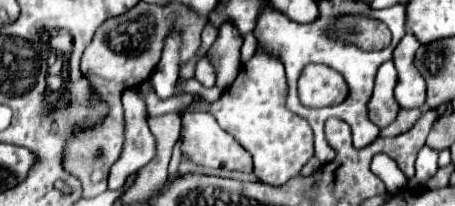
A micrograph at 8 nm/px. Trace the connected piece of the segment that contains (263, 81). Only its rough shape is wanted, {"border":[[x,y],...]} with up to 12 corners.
{"border":[[266,49],[214,103],[194,93],[268,185],[314,155],[312,129],[284,107],[282,61]]}

